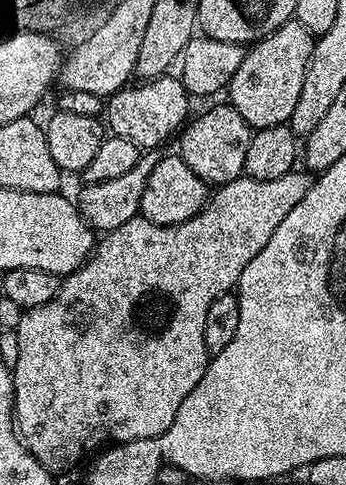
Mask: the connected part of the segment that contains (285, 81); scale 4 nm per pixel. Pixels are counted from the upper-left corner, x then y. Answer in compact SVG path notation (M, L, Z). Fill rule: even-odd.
M294 17L248 48L242 65L228 83L227 99L231 106L239 109L239 117L247 121L250 129L288 124L299 102L299 93L303 90L303 77L313 56L314 42L315 36L303 29L300 21Z

